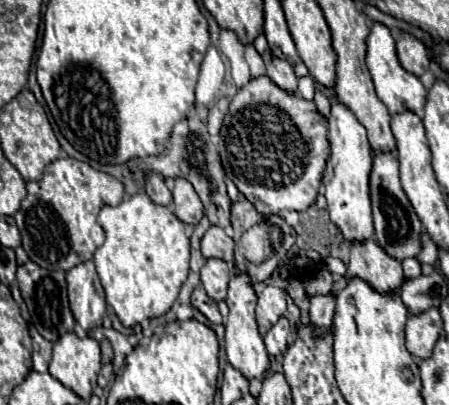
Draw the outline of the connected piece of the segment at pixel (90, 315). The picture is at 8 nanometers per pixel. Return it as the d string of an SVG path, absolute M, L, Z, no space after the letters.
M86 260L74 266L72 270L66 272L66 280L68 280L70 310L76 322L84 330L90 330L92 326L100 324L108 312L108 304L94 262Z

